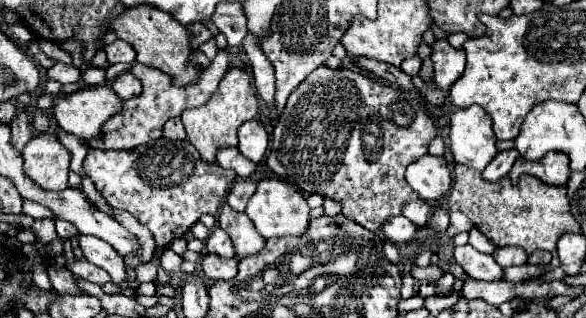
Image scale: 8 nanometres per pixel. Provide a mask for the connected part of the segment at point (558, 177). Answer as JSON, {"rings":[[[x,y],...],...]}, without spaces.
{"rings":[[[558,152],[544,156],[544,160],[536,160],[536,162],[528,162],[520,156],[520,160],[514,162],[508,178],[512,184],[518,184],[520,176],[528,174],[534,176],[546,184],[566,184],[568,176],[570,176],[570,168],[568,168],[568,156],[560,156]]]}

